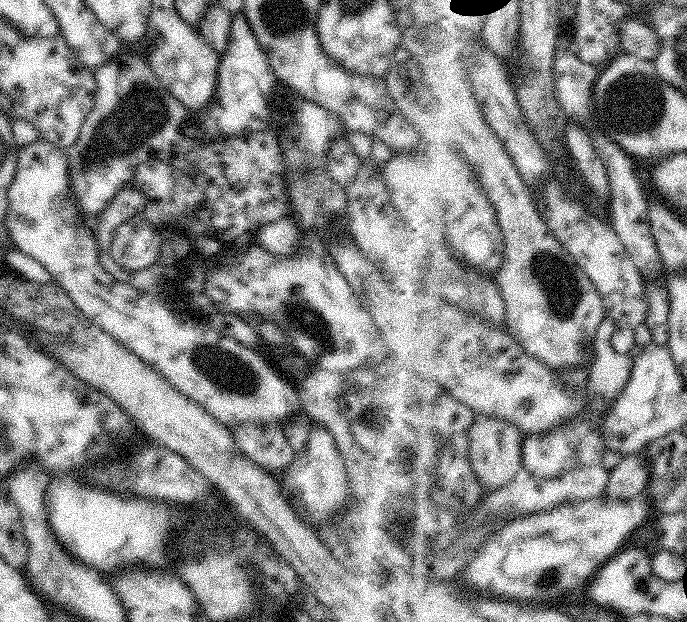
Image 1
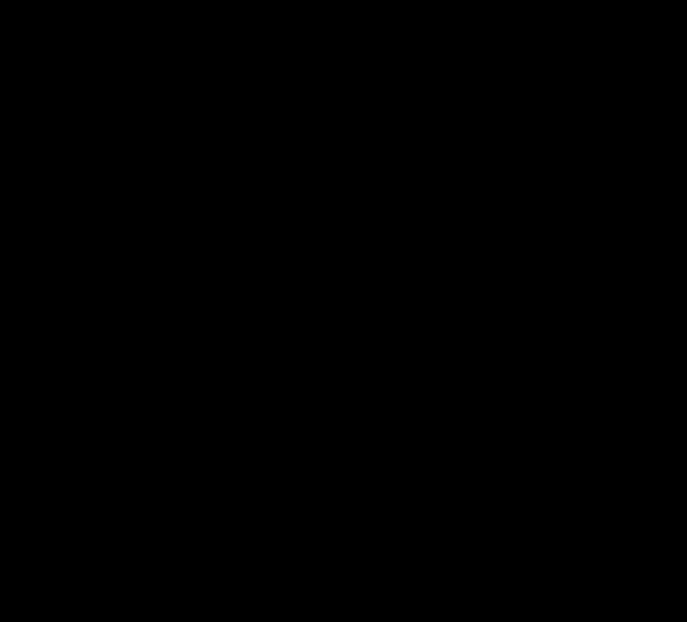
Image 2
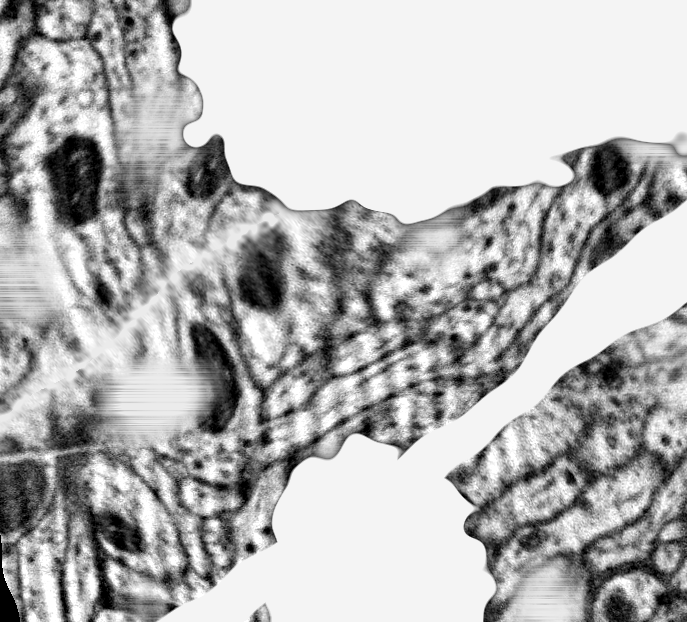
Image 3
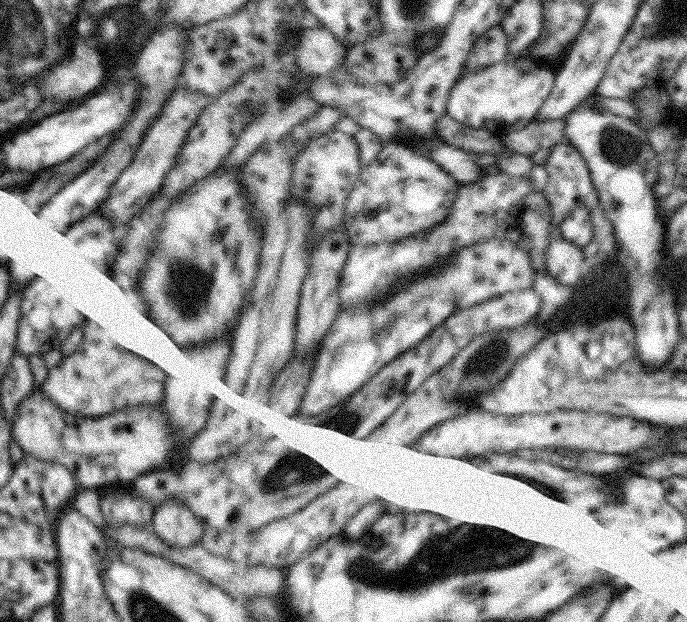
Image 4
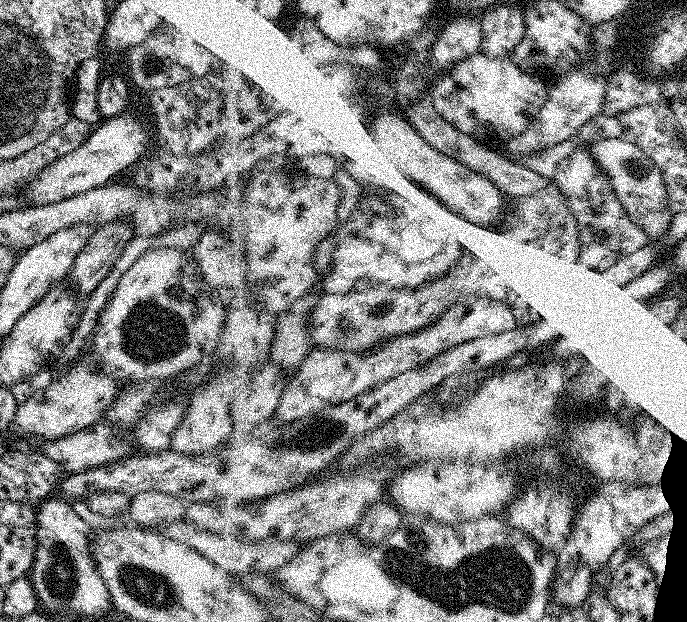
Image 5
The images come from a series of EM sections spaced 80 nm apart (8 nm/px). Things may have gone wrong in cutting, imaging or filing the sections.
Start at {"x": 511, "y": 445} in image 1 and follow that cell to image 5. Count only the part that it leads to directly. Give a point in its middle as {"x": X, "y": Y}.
{"x": 149, "y": 509}

